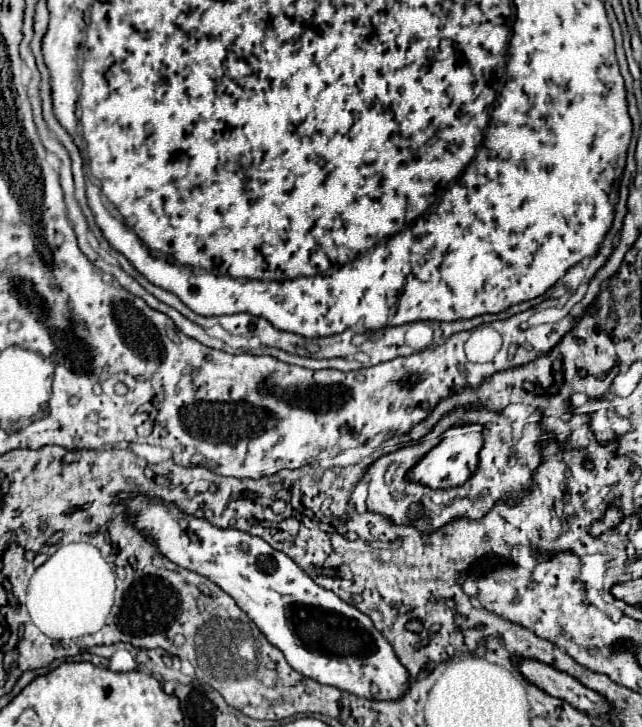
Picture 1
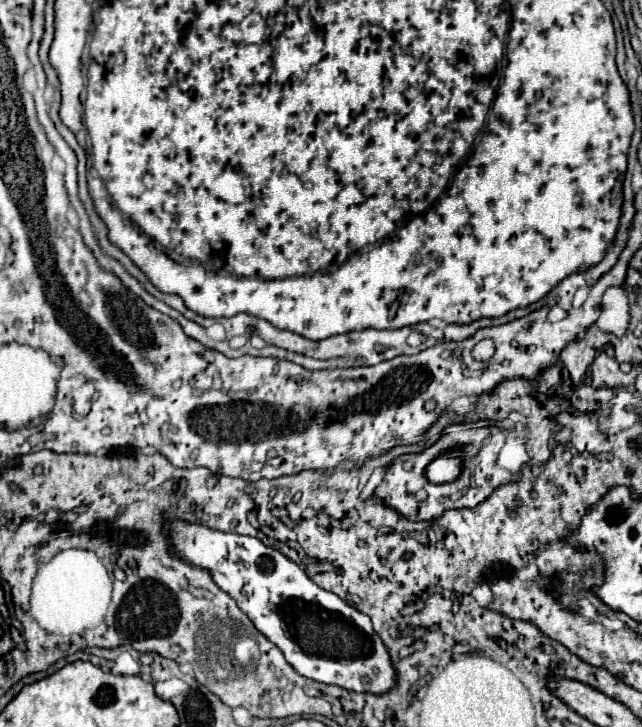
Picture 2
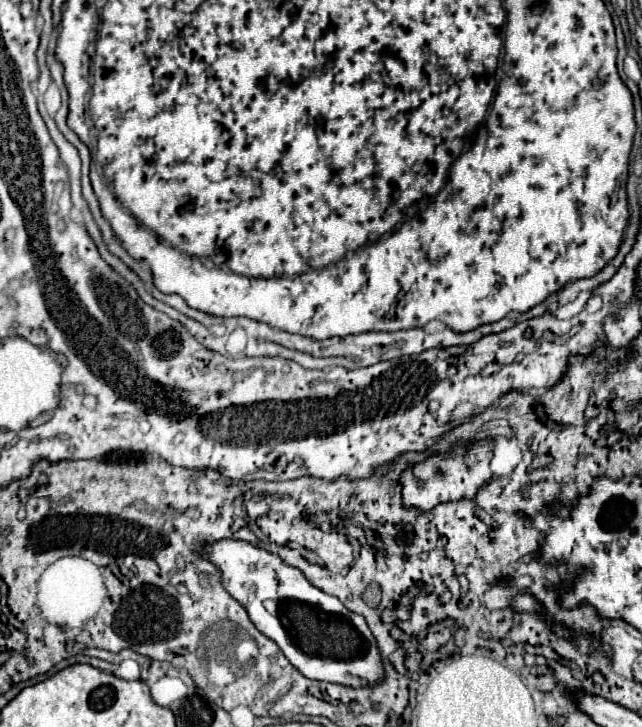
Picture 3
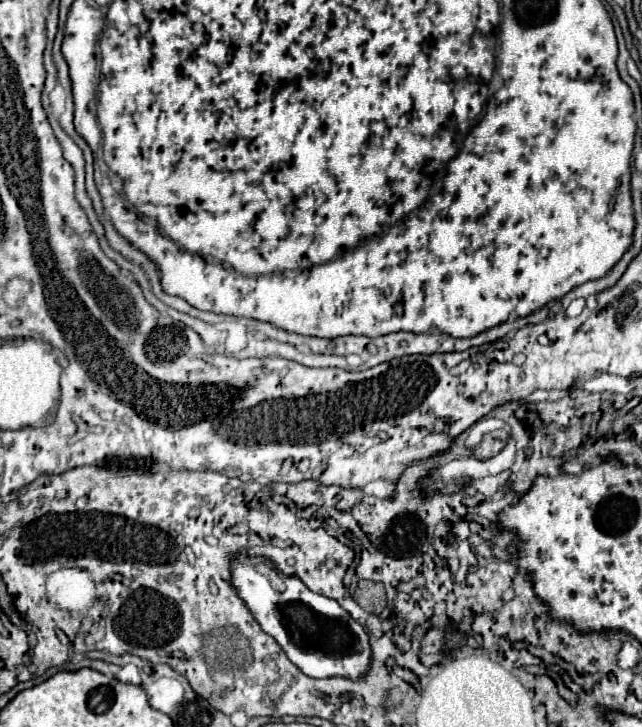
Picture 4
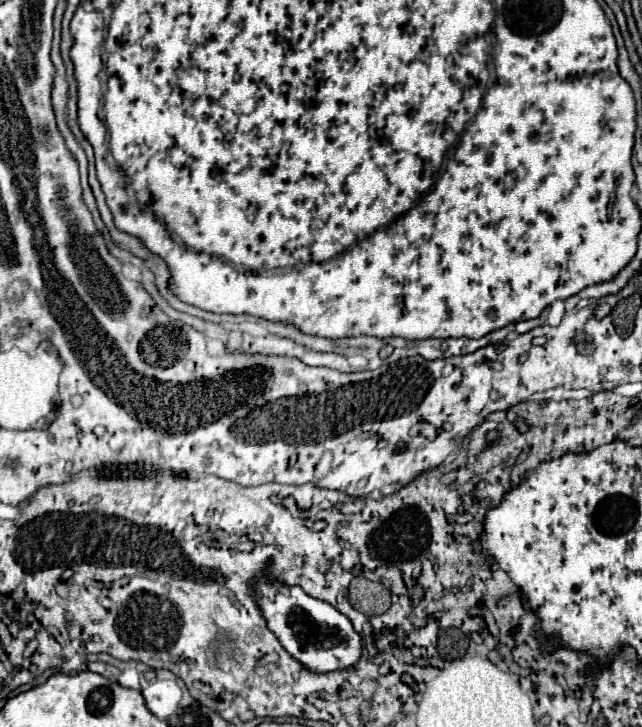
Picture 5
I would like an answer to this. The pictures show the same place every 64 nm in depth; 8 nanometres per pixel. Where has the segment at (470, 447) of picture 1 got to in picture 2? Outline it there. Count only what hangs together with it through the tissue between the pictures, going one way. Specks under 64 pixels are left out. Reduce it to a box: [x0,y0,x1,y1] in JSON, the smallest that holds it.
[426,452,462,484]

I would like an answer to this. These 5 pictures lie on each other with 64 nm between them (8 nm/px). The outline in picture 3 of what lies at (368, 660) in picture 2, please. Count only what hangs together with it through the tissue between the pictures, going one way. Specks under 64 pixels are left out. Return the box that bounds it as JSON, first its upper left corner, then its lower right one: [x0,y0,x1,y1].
[204,540,382,688]

